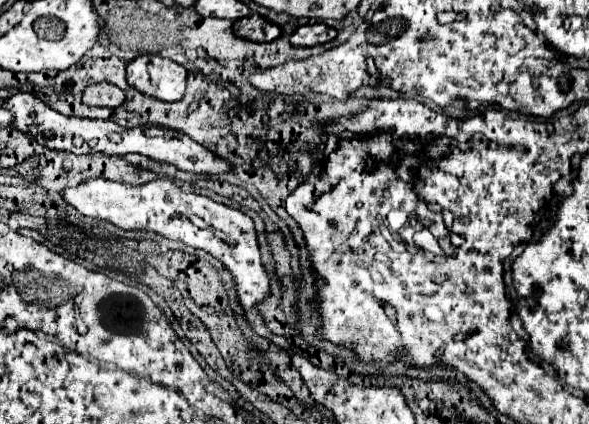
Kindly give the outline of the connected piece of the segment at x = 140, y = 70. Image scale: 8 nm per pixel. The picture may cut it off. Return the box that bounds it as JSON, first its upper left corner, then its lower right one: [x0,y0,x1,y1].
[127,55,187,101]

